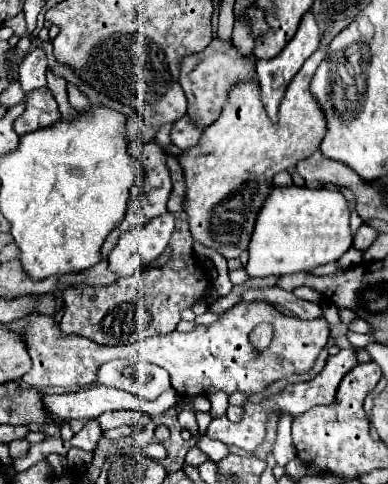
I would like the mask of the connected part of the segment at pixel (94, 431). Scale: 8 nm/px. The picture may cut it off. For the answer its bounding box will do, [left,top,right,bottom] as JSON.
[71,420,101,452]

